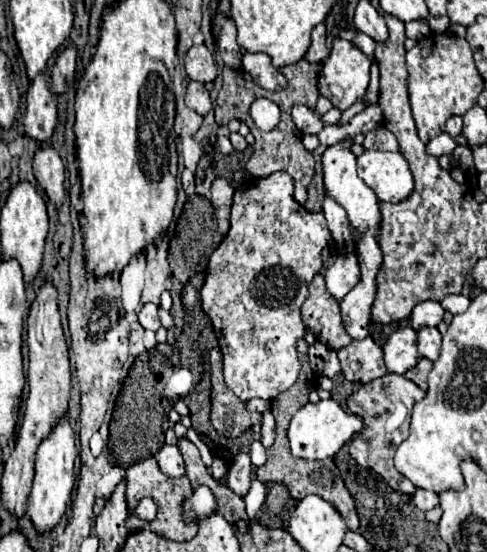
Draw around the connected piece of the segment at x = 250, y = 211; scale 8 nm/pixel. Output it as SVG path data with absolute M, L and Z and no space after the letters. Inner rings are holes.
M290 174L250 178L236 190L230 230L210 256L200 300L220 342L224 380L240 400L272 400L296 382L300 372L296 342L304 338L300 306L312 276L322 268L320 252L328 242L324 216L308 212L294 200Z

